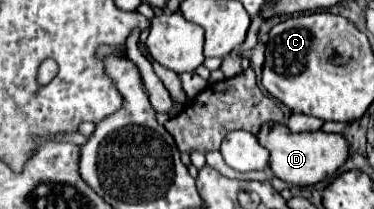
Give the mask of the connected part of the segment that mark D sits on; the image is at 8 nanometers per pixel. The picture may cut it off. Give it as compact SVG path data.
M265 125L259 131L257 139L271 153L269 167L273 169L275 177L293 185L315 185L331 177L347 161L349 155L347 139L341 133L325 133L325 131L291 133L285 125Z

